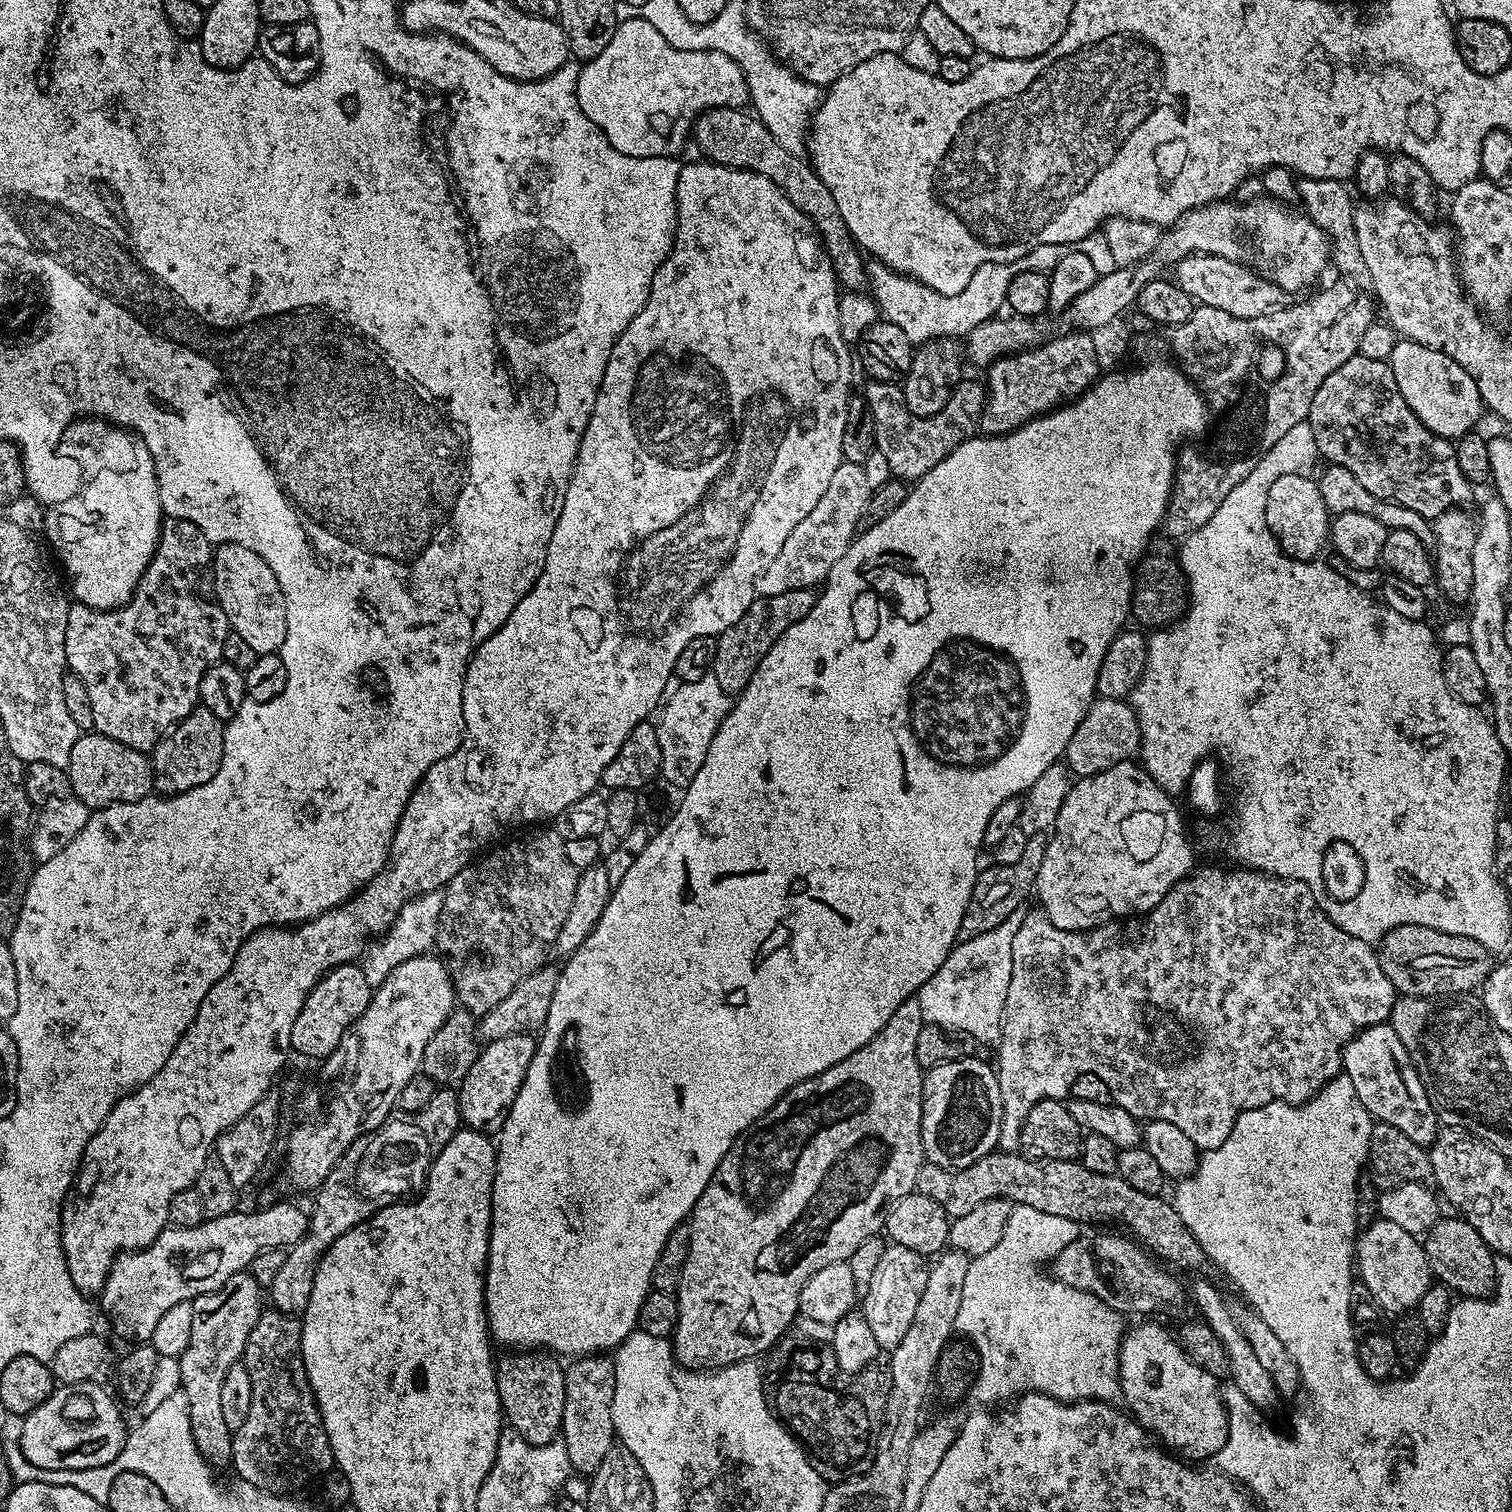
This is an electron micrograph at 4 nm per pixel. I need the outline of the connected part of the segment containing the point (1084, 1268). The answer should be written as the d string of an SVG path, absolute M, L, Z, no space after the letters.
M1104 1230L1097 1232L1100 1232L1097 1236L1080 1235L1052 1259L1050 1272L1055 1279L1066 1286L1094 1294L1094 1298L1106 1302L1106 1306L1121 1314L1176 1312L1184 1300L1186 1304L1185 1286L1183 1288L1171 1276L1173 1273L1157 1263L1139 1243L1123 1240L1120 1236L1107 1236Z

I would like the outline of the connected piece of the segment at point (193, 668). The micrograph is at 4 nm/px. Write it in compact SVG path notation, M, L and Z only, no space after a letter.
M165 519L160 526L160 541L156 543L154 554L128 604L122 605L121 608L98 610L79 602L69 603L66 614L66 658L64 662L71 675L82 678L82 686L86 686L86 694L90 694L90 707L94 709L92 728L101 732L106 738L114 738L114 742L122 742L122 746L130 746L139 752L151 753L158 741L171 732L178 722L182 722L182 718L189 716L200 704L202 674L206 674L206 670L210 670L210 666L221 663L224 655L224 643L230 631L227 616L223 613L220 605L201 596L198 591L200 573L209 567L210 561L213 559L213 551L214 546L208 541L206 534L202 534L202 530L198 530L198 526L194 526L194 522Z

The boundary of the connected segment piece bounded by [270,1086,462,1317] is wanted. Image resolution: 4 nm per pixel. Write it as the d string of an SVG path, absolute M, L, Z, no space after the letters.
M452 1086L437 1087L434 1098L423 1112L405 1115L404 1120L389 1118L373 1132L366 1132L359 1136L356 1141L342 1154L342 1158L330 1170L320 1187L315 1189L314 1197L316 1201L310 1207L308 1217L308 1232L294 1246L289 1247L284 1252L282 1267L278 1269L278 1274L274 1278L270 1295L272 1295L271 1307L277 1312L285 1312L287 1316L299 1317L306 1310L310 1302L310 1290L314 1290L314 1274L320 1265L320 1257L327 1252L328 1247L337 1240L346 1230L358 1226L364 1220L369 1220L375 1212L381 1212L383 1208L390 1207L401 1198L411 1197L423 1189L428 1179L428 1169L430 1167L430 1152L428 1156L428 1140L436 1136L437 1149L446 1146L450 1138L461 1127L460 1119L460 1098L457 1089Z

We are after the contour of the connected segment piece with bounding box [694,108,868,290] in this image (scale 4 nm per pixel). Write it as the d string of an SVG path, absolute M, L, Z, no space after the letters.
M707 108L696 119L694 144L700 152L702 150L708 155L705 157L713 164L741 168L754 174L762 174L762 178L770 178L770 182L774 182L774 186L778 186L778 190L782 190L782 194L786 194L786 198L790 198L790 202L794 202L794 206L798 206L798 210L802 210L802 214L806 214L806 218L810 218L810 222L816 227L836 272L837 281L848 290L860 290L867 285L865 257L852 239L846 222L842 222L842 214L838 214L838 202L834 202L834 194L826 190L822 178L818 178L807 159L790 154L790 150L779 144L778 138L774 138L774 134L766 130L759 116L739 108Z

